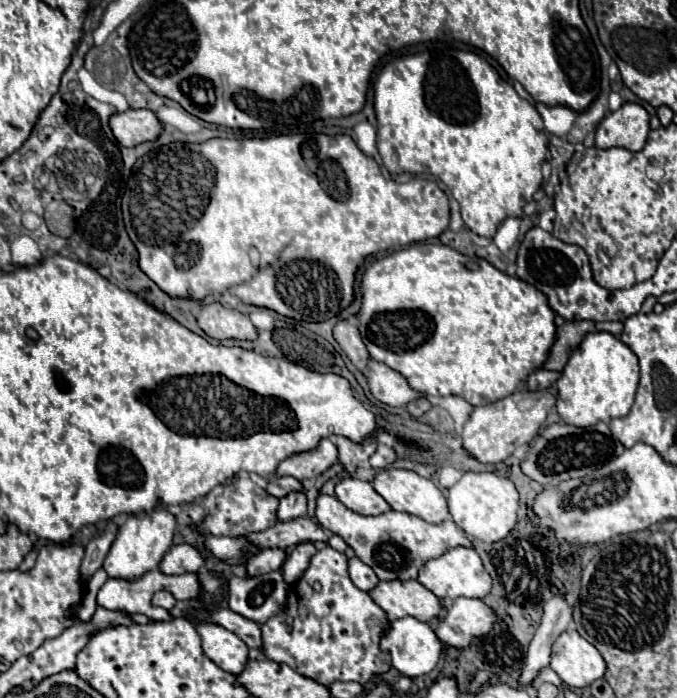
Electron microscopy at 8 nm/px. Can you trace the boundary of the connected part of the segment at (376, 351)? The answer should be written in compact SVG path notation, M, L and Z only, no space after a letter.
M411 244L409 248L403 248L395 254L383 256L379 260L375 260L363 274L361 280L361 292L363 292L363 300L361 300L361 310L359 310L359 334L369 350L369 356L377 362L387 364L389 368L397 370L407 384L425 394L425 396L447 396L447 394L455 394L465 398L469 404L479 406L479 404L491 404L499 398L505 398L509 394L513 394L515 390L521 390L525 386L527 376L541 368L541 364L547 358L547 352L555 340L555 312L549 308L547 298L533 286L529 286L527 282L507 276L505 272L497 270L495 266L491 266L487 260L483 260L483 264L479 260L473 260L449 246L443 244Z

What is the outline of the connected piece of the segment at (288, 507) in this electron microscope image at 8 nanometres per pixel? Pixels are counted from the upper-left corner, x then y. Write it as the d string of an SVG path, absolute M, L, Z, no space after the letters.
M291 492L287 496L283 496L279 500L279 508L277 508L277 516L281 522L299 518L307 512L307 496L305 492Z

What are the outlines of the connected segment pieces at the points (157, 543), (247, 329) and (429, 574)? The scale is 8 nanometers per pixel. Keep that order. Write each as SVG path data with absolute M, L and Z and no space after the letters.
M159 504L153 512L143 514L143 516L129 516L125 524L119 528L119 534L103 562L103 570L109 574L109 578L125 578L133 580L153 568L159 566L163 560L165 552L173 544L173 534L175 534L177 520L175 516L167 510L167 506Z
M217 302L201 308L197 316L197 324L205 334L209 334L215 340L225 340L225 338L255 340L257 338L257 330L245 314L233 308L225 308Z
M455 546L455 548L447 550L445 554L441 554L439 558L427 560L421 566L417 580L427 590L431 590L437 598L451 598L451 600L455 600L459 596L483 598L491 590L491 576L483 568L479 554L473 548L465 548L465 546Z

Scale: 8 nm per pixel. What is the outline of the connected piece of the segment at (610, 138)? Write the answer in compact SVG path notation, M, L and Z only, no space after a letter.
M625 102L619 110L609 112L597 128L595 146L597 148L627 148L637 152L645 146L649 134L649 114L643 106L635 102Z

